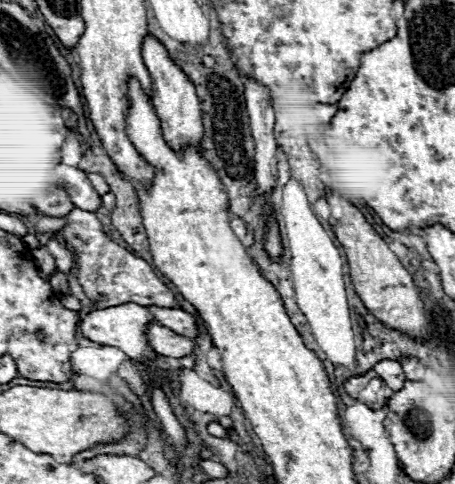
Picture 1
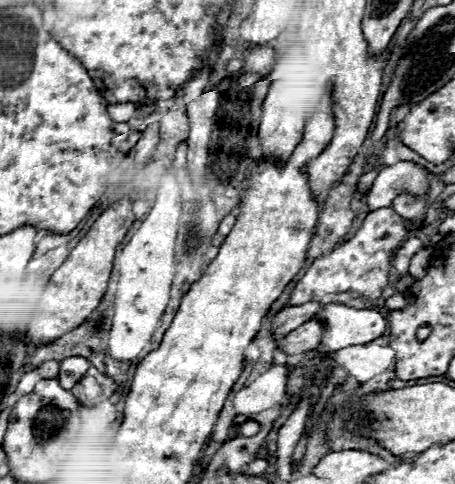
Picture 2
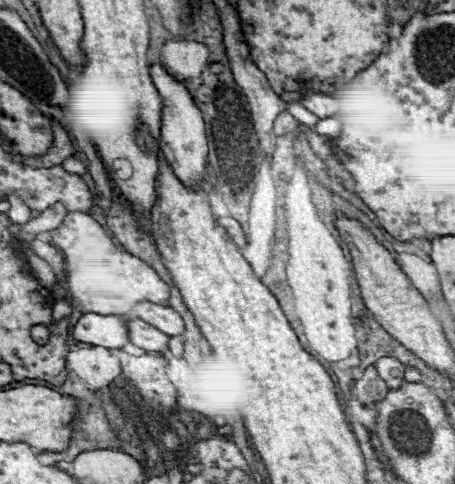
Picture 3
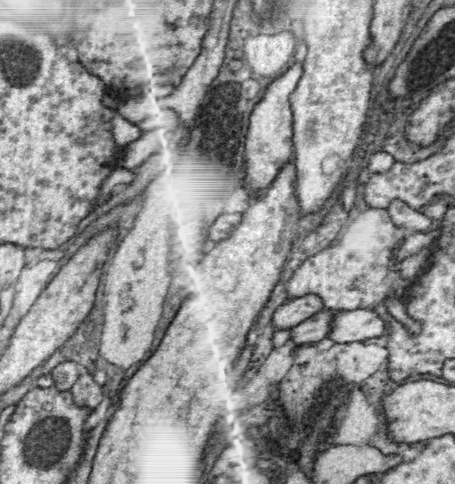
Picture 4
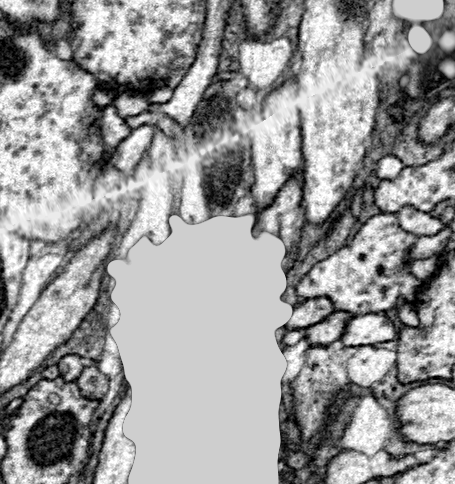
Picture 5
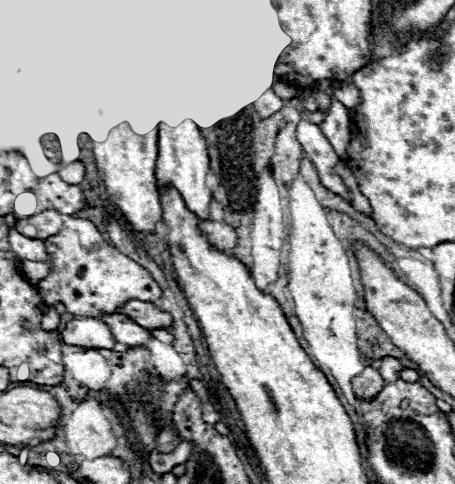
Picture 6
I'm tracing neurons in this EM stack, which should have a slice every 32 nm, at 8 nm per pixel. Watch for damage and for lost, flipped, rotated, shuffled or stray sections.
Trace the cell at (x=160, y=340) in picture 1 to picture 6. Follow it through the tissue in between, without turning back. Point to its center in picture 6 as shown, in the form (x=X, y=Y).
(x=126, y=332)

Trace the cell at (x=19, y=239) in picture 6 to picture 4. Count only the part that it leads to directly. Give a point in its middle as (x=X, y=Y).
(x=414, y=245)

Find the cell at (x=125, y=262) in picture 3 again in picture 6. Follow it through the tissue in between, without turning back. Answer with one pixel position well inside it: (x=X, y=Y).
(x=91, y=280)

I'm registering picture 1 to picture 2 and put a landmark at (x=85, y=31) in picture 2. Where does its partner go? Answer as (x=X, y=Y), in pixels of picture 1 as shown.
(x=360, y=29)

